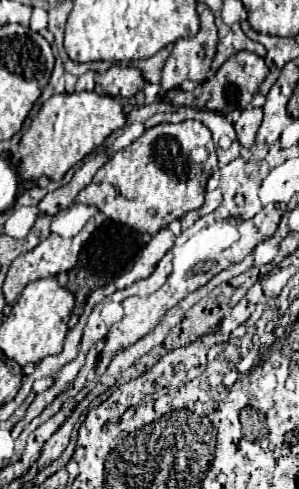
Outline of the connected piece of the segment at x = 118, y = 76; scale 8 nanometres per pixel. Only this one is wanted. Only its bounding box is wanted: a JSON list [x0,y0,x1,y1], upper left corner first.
[97,66,145,98]

